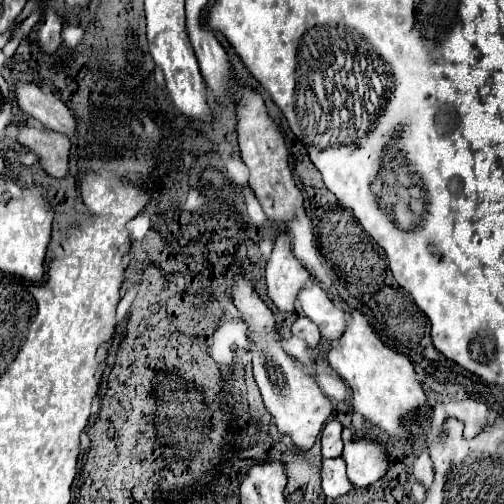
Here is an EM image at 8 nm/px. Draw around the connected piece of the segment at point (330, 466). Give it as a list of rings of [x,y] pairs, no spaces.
[[[342,458],[322,460],[322,490],[328,498],[344,496],[352,488],[354,486],[346,476],[346,462]]]

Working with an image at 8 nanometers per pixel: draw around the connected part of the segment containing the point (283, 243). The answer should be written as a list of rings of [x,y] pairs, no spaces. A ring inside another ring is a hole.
[[[282,232],[274,240],[274,250],[266,264],[266,286],[268,296],[282,312],[294,312],[294,300],[306,284],[310,272],[292,254],[290,234]]]

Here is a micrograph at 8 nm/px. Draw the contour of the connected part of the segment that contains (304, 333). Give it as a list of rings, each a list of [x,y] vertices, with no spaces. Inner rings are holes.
[[[298,316],[292,324],[292,334],[302,338],[310,348],[314,348],[320,342],[320,332],[318,326],[310,320],[306,320],[306,316]]]

